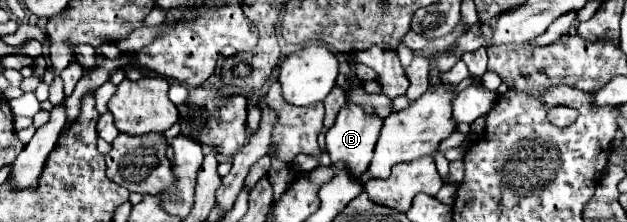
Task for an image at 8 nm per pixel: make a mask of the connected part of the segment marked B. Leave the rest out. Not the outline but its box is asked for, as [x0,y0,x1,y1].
[326,96,382,176]

